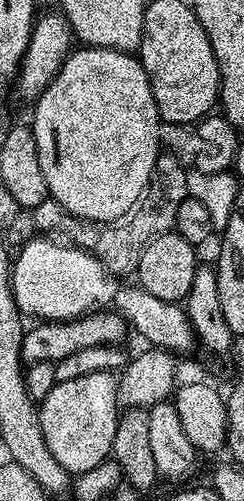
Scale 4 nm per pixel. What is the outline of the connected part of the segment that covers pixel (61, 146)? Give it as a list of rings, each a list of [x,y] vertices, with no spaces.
[[[79,46],[67,55],[56,77],[33,107],[36,153],[40,157],[40,169],[44,169],[49,198],[57,201],[69,215],[93,223],[116,221],[116,217],[133,211],[154,176],[156,157],[160,153],[158,106],[141,62],[125,51]]]

